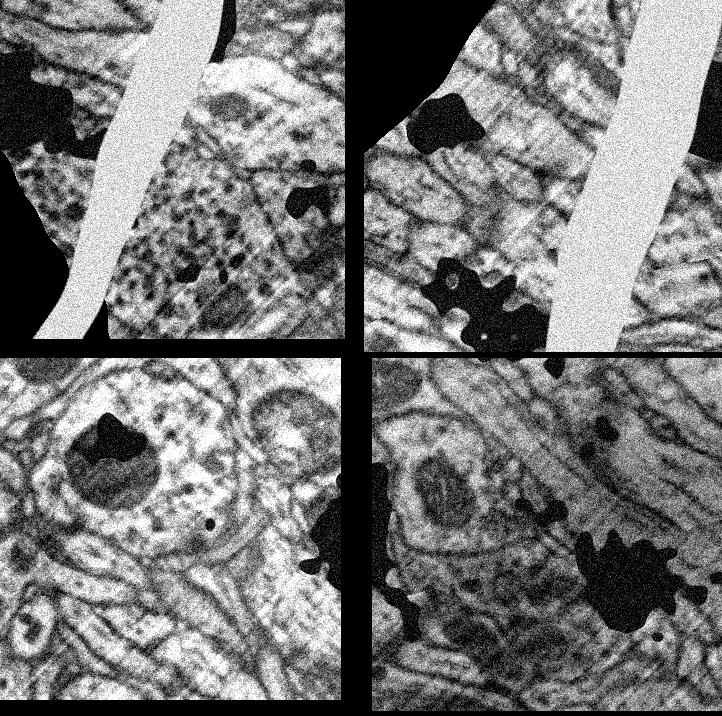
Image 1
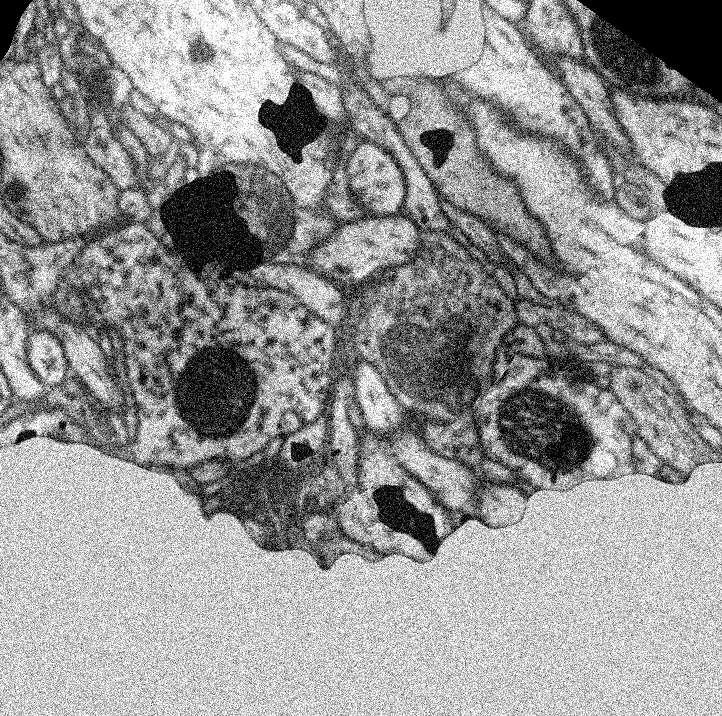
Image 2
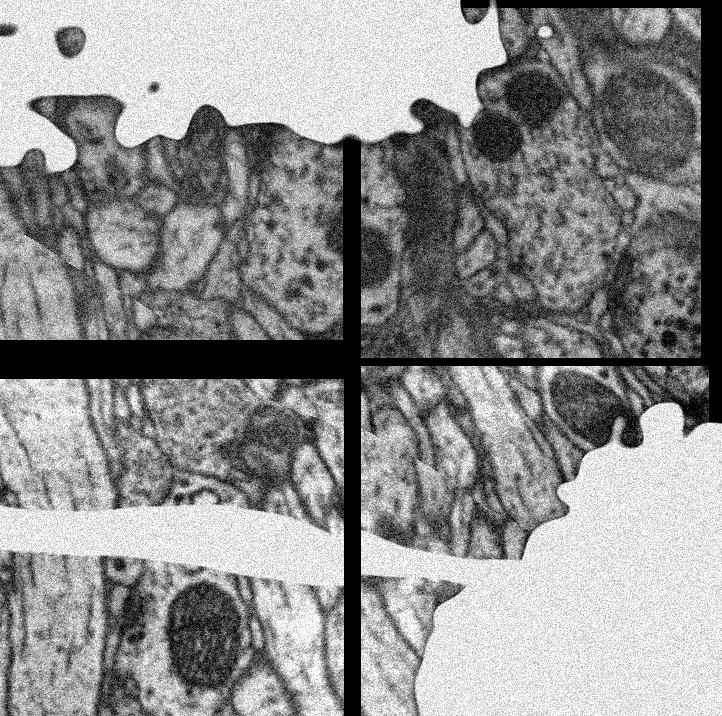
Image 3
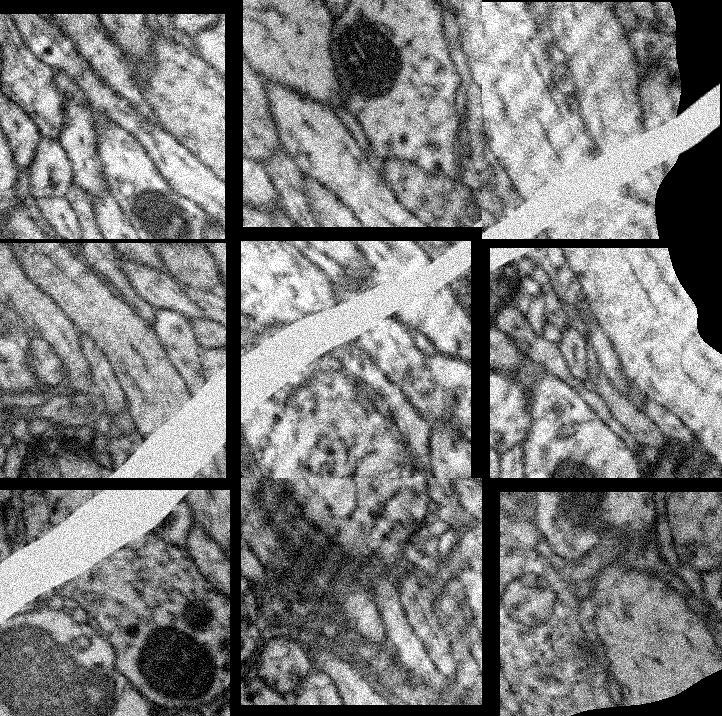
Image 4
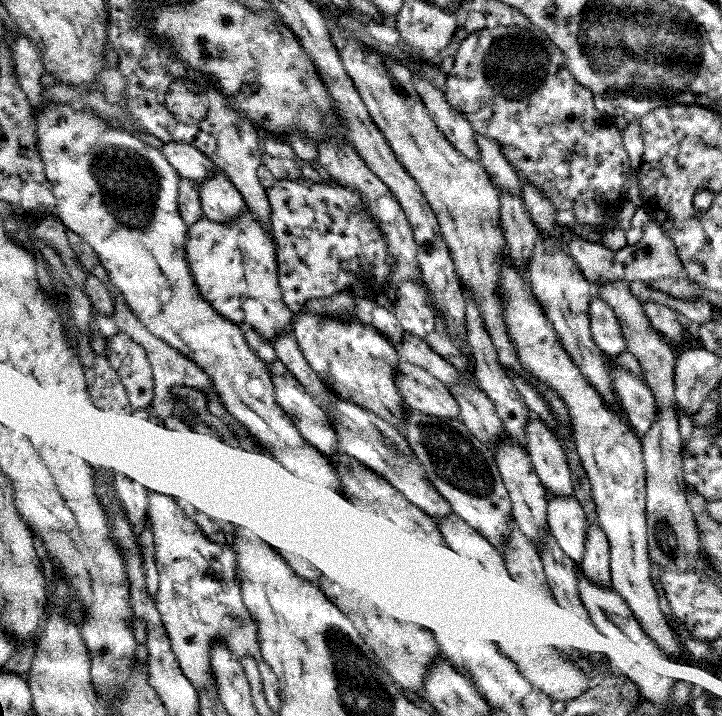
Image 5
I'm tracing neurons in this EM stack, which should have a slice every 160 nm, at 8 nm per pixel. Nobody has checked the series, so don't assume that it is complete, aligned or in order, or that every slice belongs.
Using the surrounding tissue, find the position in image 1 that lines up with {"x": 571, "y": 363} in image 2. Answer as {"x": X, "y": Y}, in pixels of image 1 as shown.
{"x": 513, "y": 465}

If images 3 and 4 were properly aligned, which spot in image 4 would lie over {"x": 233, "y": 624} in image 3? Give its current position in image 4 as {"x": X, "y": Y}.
{"x": 338, "y": 79}

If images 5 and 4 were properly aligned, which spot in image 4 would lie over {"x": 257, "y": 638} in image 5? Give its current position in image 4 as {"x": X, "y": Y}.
{"x": 355, "y": 52}

